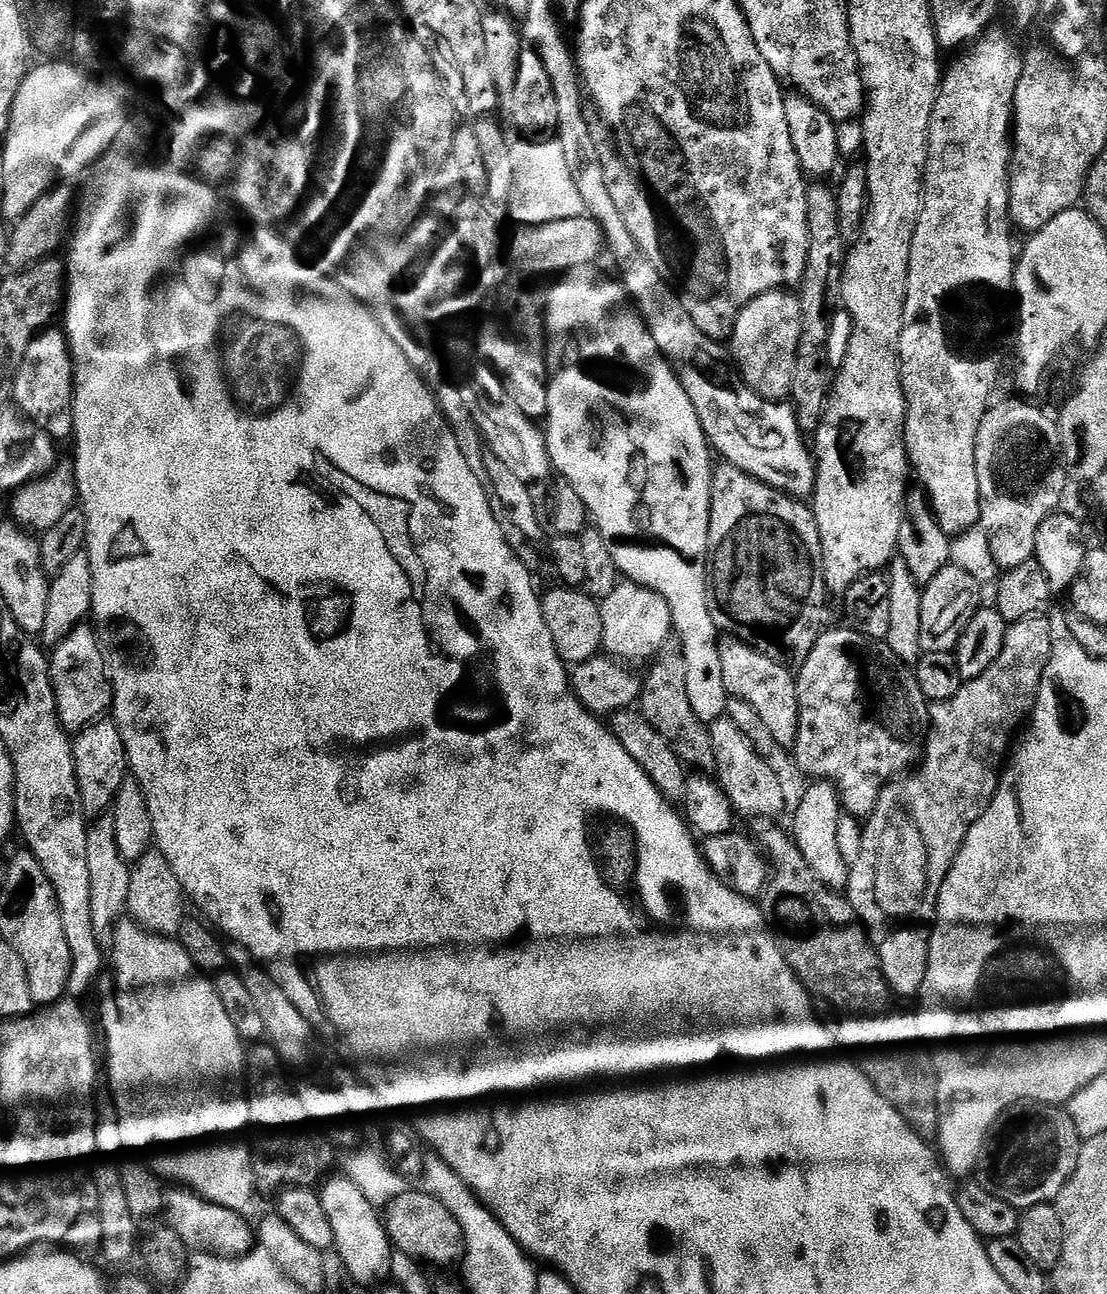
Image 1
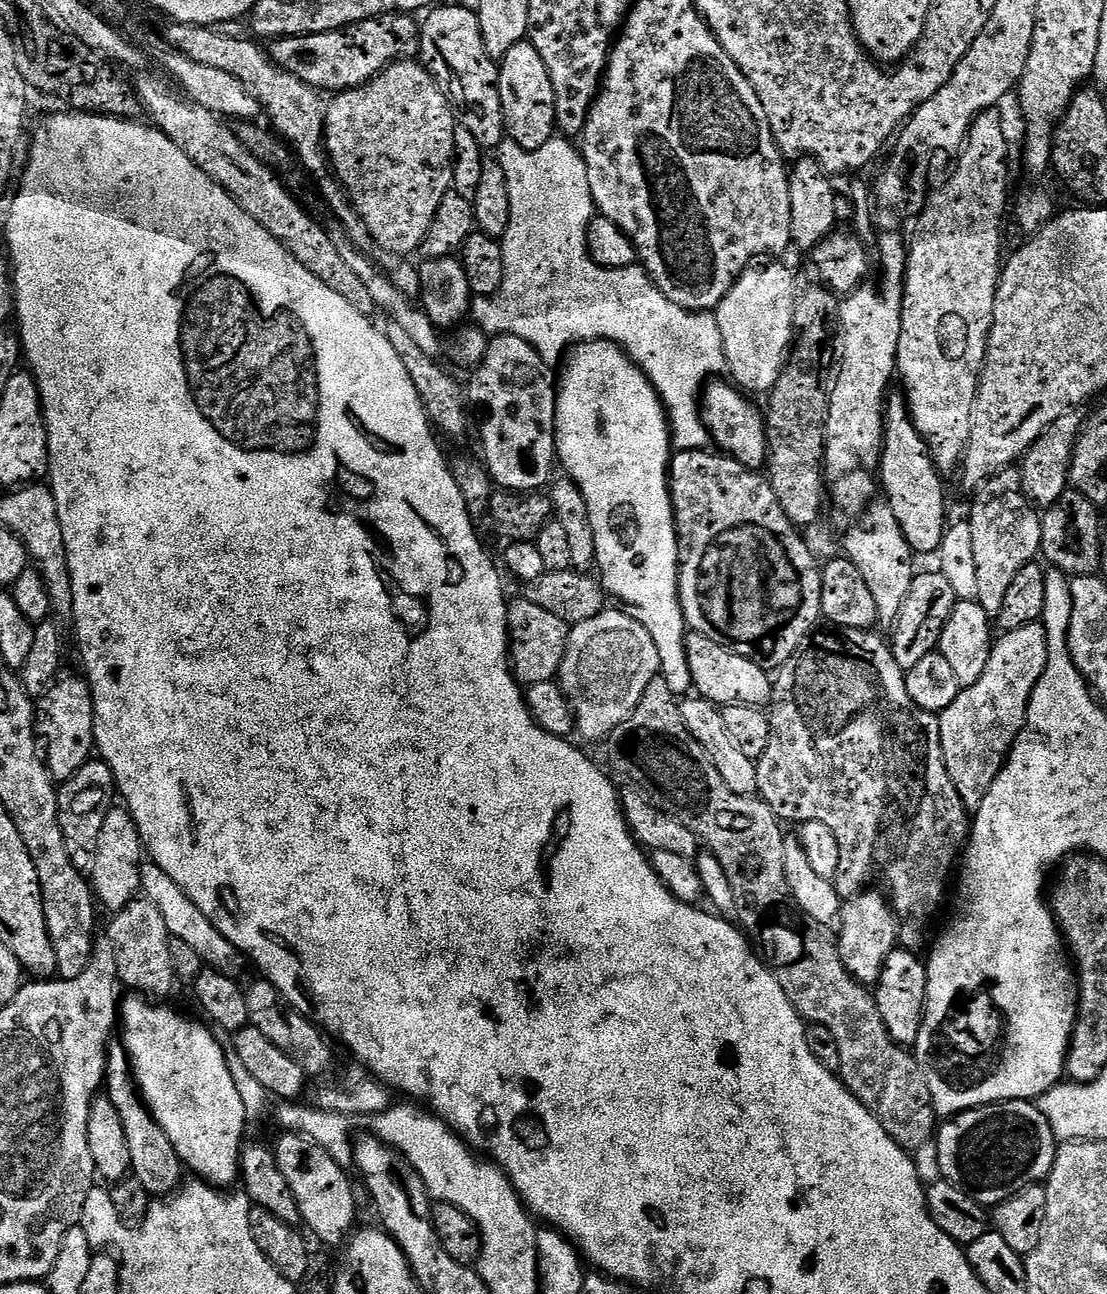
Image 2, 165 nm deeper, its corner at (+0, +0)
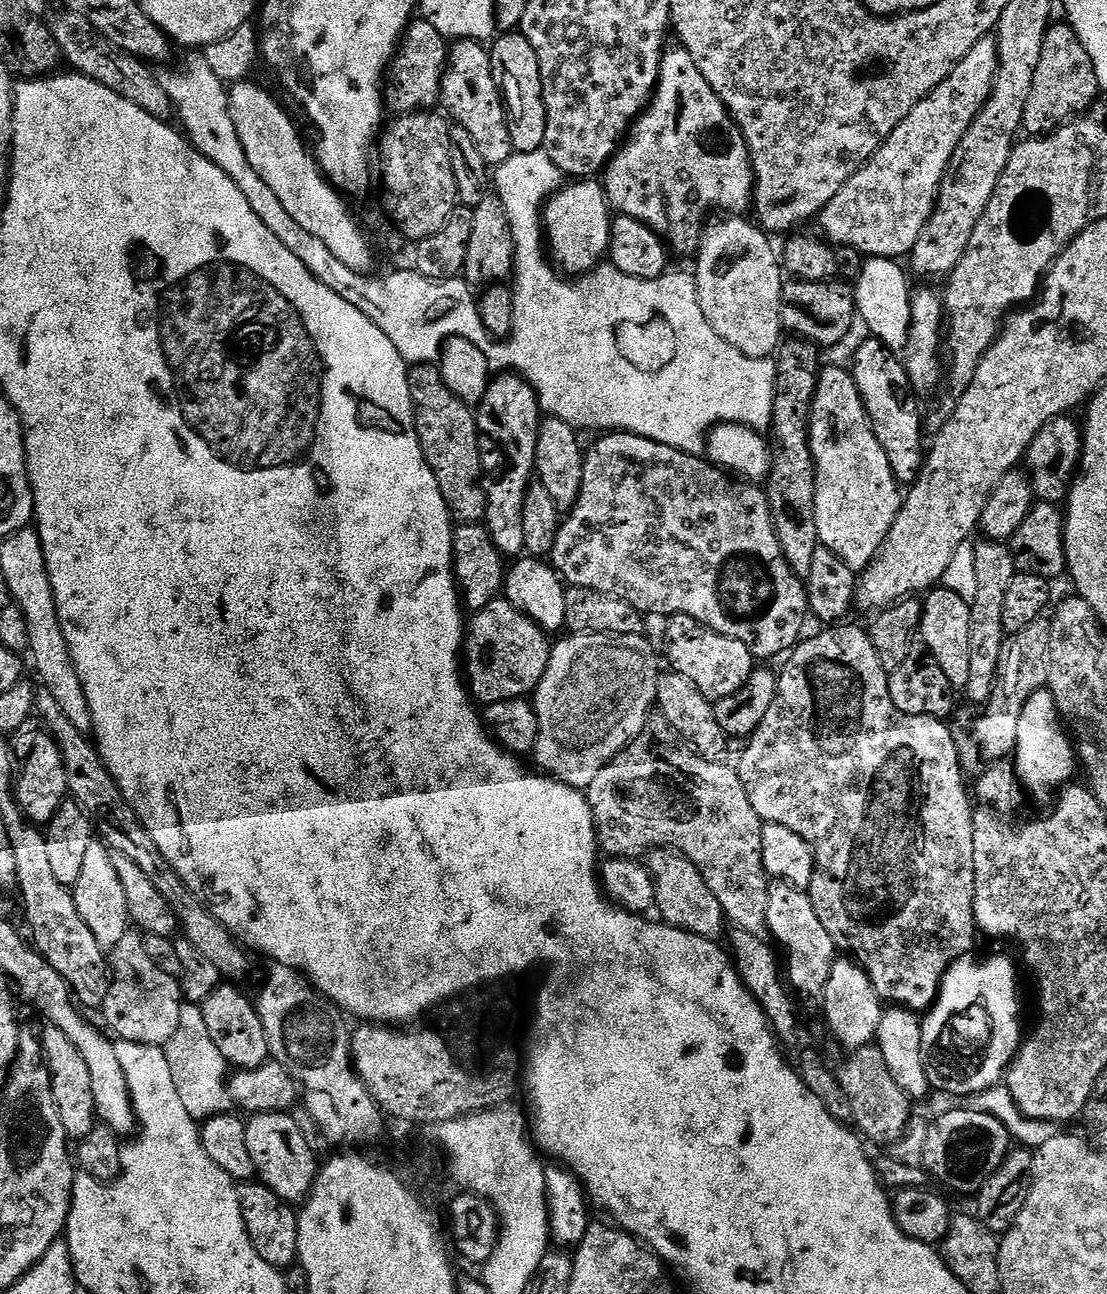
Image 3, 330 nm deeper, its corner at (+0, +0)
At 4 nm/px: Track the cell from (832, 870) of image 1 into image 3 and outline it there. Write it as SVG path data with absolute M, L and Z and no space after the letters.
M779 880L776 883L773 883L771 887L769 887L768 901L766 902L766 928L767 931L772 931L773 938L776 939L778 943L780 943L780 946L778 945L778 948L779 951L782 953L782 956L782 951L784 951L784 956L786 959L788 959L788 974L786 970L786 980L787 983L790 985L791 991L793 993L795 993L795 991L801 992L801 994L804 996L819 997L821 993L823 993L824 987L826 986L826 978L830 978L830 974L832 973L832 964L838 958L838 949L836 947L836 943L834 942L834 938L830 938L830 934L826 934L826 926L822 926L822 921L818 919L818 913L814 911L814 902L808 896L807 891L805 891L805 889L803 888L795 888L794 885L788 884L784 880Z

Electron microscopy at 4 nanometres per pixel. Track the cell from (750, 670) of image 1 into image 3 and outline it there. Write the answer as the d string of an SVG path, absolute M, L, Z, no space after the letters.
M689 616L667 617L664 628L664 652L668 655L671 671L690 678L698 690L713 702L730 698L742 690L754 671L752 651L734 638L726 638Z

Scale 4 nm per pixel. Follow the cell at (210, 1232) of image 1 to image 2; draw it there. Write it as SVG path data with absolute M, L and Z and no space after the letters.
M114 1042L109 1045L104 1088L106 1097L113 1102L114 1108L120 1114L124 1133L128 1138L133 1177L142 1184L151 1197L164 1198L172 1195L181 1187L184 1180L183 1160L174 1150L173 1143L167 1138L161 1124L154 1119L143 1101L132 1074L131 1057L121 1043Z

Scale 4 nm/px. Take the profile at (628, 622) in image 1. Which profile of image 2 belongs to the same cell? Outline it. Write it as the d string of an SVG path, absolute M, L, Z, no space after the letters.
M612 606L594 618L586 618L586 622L571 625L558 683L572 706L578 736L580 732L584 740L607 741L612 731L634 714L646 686L659 670L654 638L627 611Z

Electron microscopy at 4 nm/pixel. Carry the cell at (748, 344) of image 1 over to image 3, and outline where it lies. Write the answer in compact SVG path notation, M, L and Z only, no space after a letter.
M740 214L720 219L724 220L703 229L703 240L694 257L698 306L702 306L706 322L714 326L714 334L730 342L734 350L752 360L775 357L786 336L780 317L786 291L781 257L772 249L764 229L751 219L744 220L748 218Z

